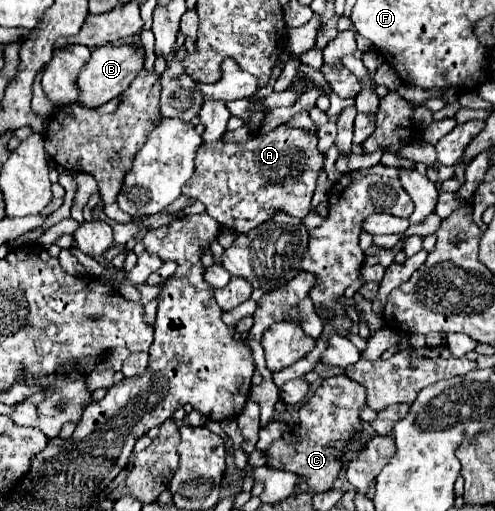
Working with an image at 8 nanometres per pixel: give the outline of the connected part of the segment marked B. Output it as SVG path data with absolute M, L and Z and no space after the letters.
M122 44L122 46L100 46L92 52L88 64L82 68L82 74L78 76L78 88L80 88L80 102L88 108L102 106L104 102L116 98L130 86L130 82L138 76L138 70L144 70L146 62L146 50L144 46L134 44Z

